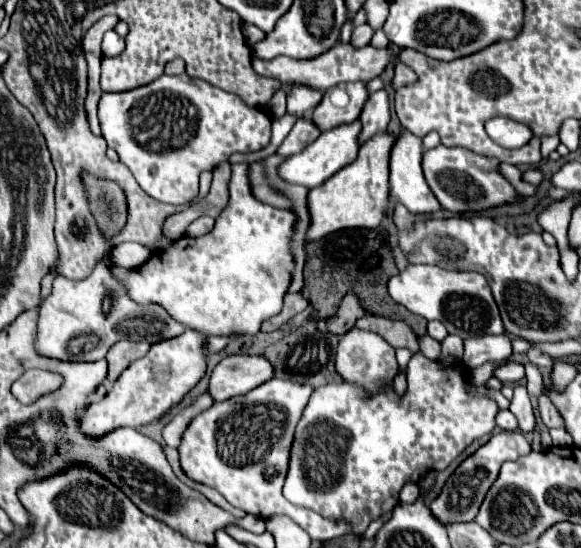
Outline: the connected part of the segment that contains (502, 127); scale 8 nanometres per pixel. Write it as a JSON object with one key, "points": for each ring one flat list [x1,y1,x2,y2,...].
{"points":[[502,116,487,121,485,129,492,141,506,149,518,149,532,137,532,131,526,125]]}

